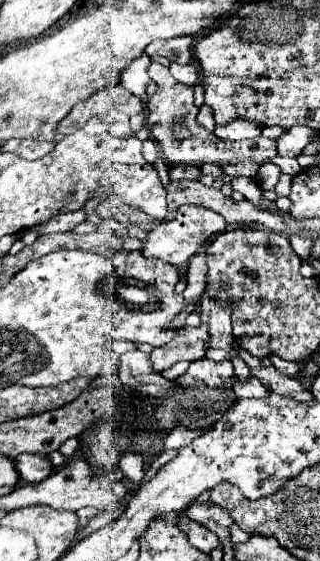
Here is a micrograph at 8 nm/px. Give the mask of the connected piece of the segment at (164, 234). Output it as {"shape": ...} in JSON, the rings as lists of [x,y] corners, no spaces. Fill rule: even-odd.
{"shape":[[[184,204],[176,210],[172,220],[158,222],[148,232],[142,252],[146,258],[156,258],[172,266],[184,266],[200,250],[200,244],[208,238],[208,234],[218,234],[224,230],[224,226],[226,226],[224,218],[220,218],[216,212],[202,206],[194,206],[194,204]]]}

